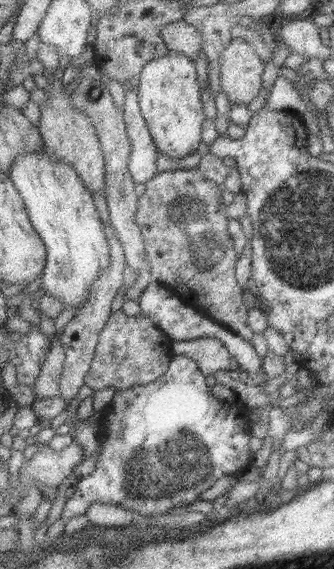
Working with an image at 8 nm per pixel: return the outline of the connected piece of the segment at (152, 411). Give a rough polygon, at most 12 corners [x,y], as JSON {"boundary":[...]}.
{"boundary":[[190,359],[114,392],[90,504],[212,516],[198,495],[248,470],[250,414]]}

